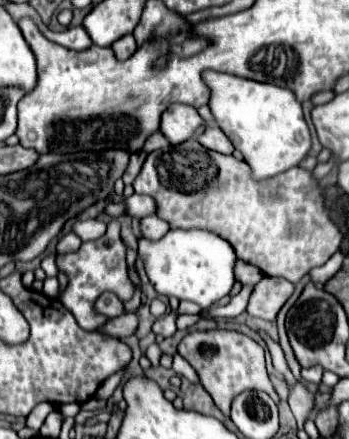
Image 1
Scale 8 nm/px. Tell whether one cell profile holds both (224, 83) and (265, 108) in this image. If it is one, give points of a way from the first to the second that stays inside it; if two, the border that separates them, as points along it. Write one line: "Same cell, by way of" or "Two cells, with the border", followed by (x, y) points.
Same cell, by way of (261, 105)

